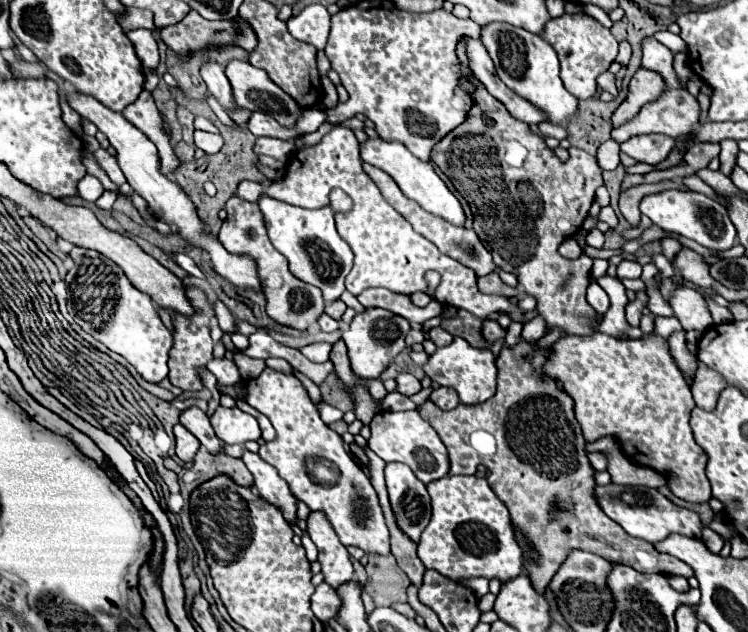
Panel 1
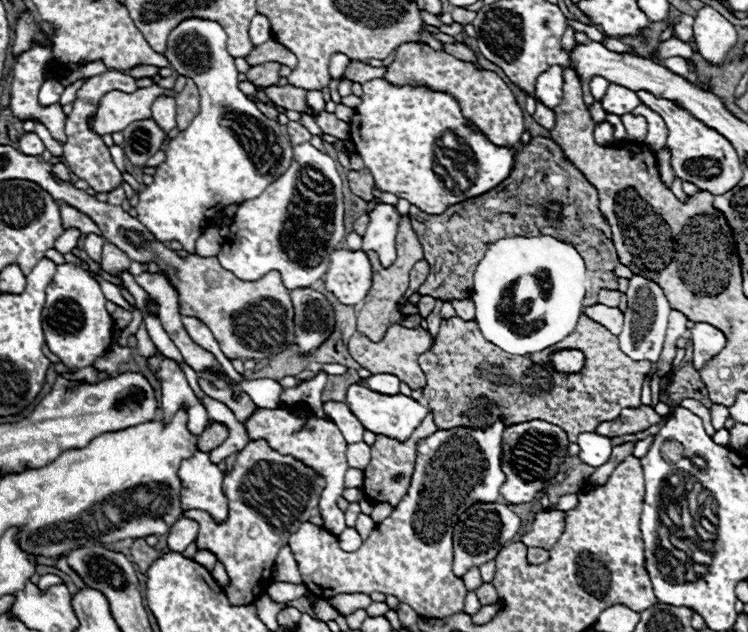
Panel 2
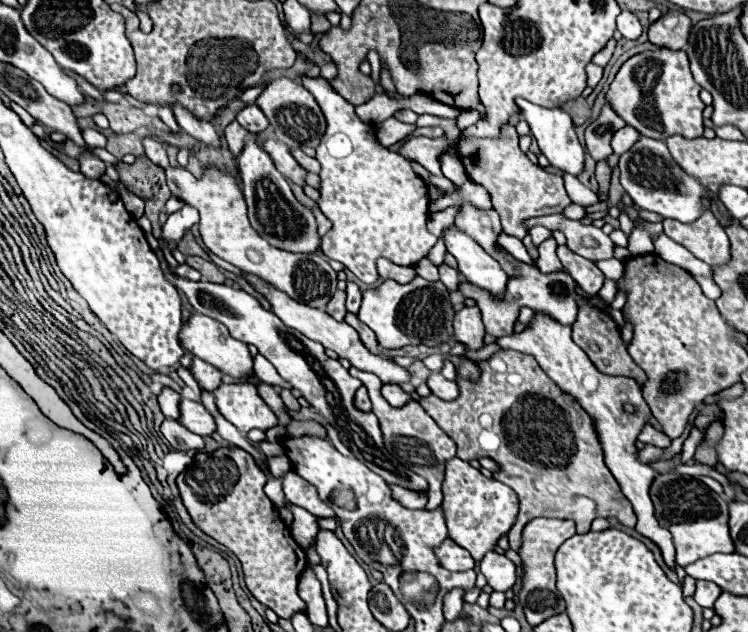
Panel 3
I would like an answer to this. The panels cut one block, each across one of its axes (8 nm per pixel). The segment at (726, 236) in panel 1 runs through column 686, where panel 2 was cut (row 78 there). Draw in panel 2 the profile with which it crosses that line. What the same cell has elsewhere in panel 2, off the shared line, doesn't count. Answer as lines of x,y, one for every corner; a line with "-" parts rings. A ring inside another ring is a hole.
184,20
184,24
178,24
178,28
170,32
168,52
164,56
178,74
188,76
196,82
202,104
200,114
192,120
192,124
168,142
166,162
158,166
158,172
154,174
154,184
146,186
140,192
140,202
136,210
138,220
158,240
178,240
192,254
196,238
206,230
214,212
222,210
228,204
246,202
260,196
260,192
264,192
268,184
272,184
288,170
292,162
292,146
288,138
282,138
280,124
262,116
256,104
248,100
238,88
238,70
234,58
226,50
226,32
220,28
220,24
210,20

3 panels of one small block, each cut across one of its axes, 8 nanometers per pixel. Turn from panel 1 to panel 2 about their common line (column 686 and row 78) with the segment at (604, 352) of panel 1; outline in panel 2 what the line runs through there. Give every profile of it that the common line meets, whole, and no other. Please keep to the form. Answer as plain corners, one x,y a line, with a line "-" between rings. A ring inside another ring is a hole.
406,42
398,48
396,60
388,66
384,80
400,86
428,84
430,88
436,88
440,92
452,92
452,96
456,96
456,100
460,102
464,116
468,116
468,120
472,120
480,128
480,132
488,134
488,140
494,140
494,144
500,146
520,142
520,136
524,132
522,108
518,106
512,90
496,72
480,70
472,62
458,60
446,52
432,50
430,46
420,48
416,42

